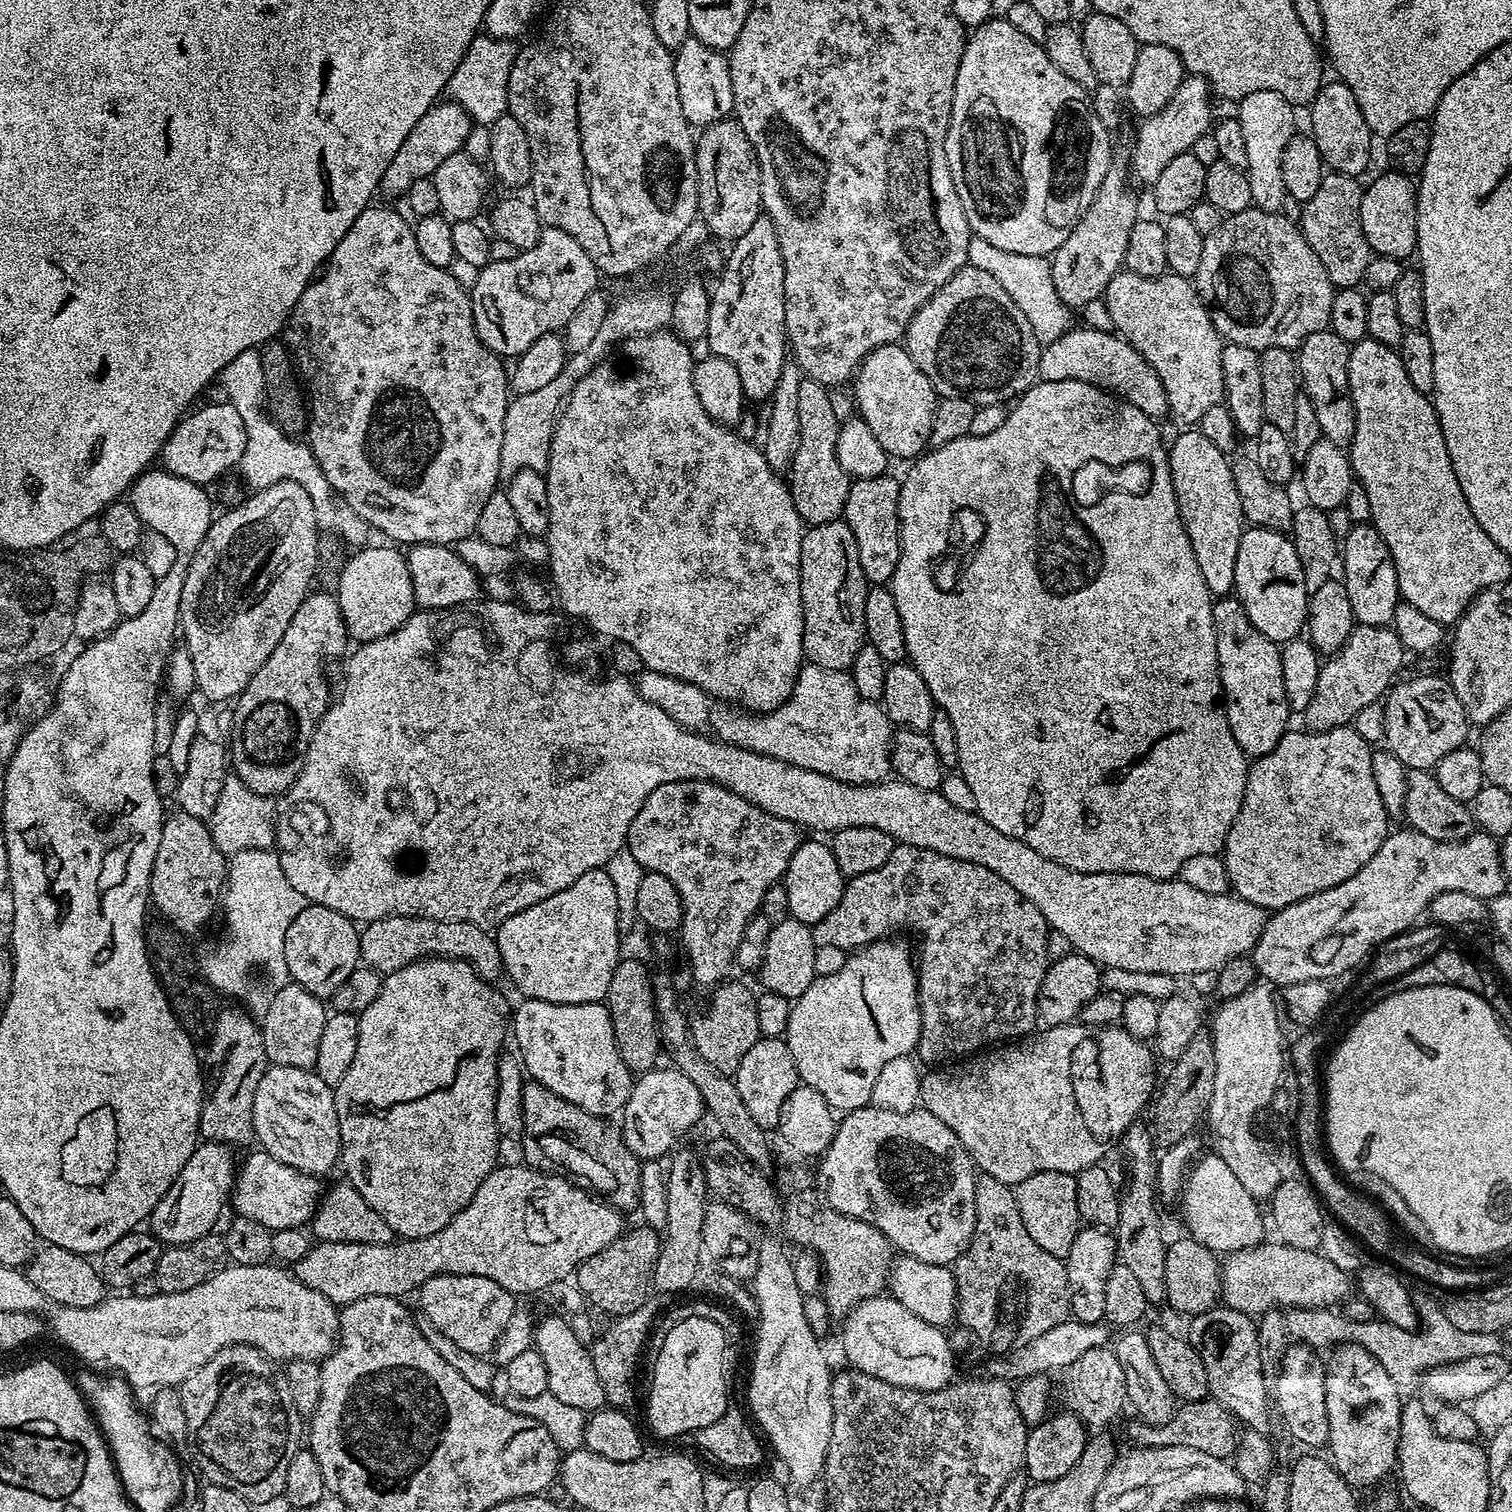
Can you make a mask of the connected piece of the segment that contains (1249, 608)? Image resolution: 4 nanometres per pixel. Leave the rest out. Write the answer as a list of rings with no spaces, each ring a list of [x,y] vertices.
[[[1249,527],[1238,542],[1238,562],[1234,566],[1234,595],[1242,602],[1250,622],[1266,634],[1278,646],[1289,640],[1295,640],[1305,631],[1308,618],[1308,598],[1306,578],[1302,574],[1302,562],[1298,562],[1298,550],[1294,550],[1291,539],[1283,532],[1266,530],[1265,528]]]

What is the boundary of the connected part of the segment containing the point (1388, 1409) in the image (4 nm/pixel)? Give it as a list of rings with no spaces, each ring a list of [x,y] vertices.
[[[1337,1344],[1327,1353],[1324,1373],[1326,1374],[1326,1418],[1330,1418],[1330,1434],[1326,1445],[1332,1464],[1338,1474],[1354,1490],[1368,1488],[1388,1475],[1393,1475],[1398,1464],[1400,1451],[1400,1409],[1402,1391],[1394,1379],[1386,1374],[1385,1367],[1360,1345]]]

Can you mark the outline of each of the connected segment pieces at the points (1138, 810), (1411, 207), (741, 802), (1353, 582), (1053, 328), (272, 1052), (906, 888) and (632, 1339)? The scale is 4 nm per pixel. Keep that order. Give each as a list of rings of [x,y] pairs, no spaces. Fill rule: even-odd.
[[[1040,380],[1033,383],[1032,387],[1020,393],[1015,403],[1007,409],[1005,421],[992,434],[986,434],[985,437],[963,436],[954,442],[946,442],[933,447],[911,461],[910,467],[912,469],[900,480],[900,497],[898,498],[900,553],[898,554],[898,566],[894,566],[890,587],[894,594],[894,606],[898,606],[898,618],[902,618],[902,634],[906,634],[907,663],[912,664],[918,670],[918,674],[922,674],[926,686],[930,686],[930,694],[936,701],[937,709],[944,712],[950,718],[950,722],[954,722],[954,738],[958,738],[956,764],[958,769],[960,768],[961,774],[964,775],[964,784],[968,787],[973,802],[976,803],[973,804],[974,811],[986,822],[990,822],[990,826],[994,826],[994,830],[1002,830],[1002,834],[1006,834],[1010,838],[1018,838],[1018,842],[1026,842],[1026,846],[1030,846],[1030,850],[1038,850],[1038,854],[1042,854],[1042,858],[1050,858],[1070,870],[1142,874],[1155,880],[1170,880],[1179,877],[1180,868],[1186,862],[1186,858],[1194,858],[1194,854],[1217,854],[1223,849],[1226,834],[1230,834],[1230,826],[1234,822],[1234,818],[1238,818],[1238,810],[1242,806],[1250,764],[1243,750],[1238,746],[1238,742],[1234,742],[1234,734],[1228,725],[1228,715],[1224,713],[1222,707],[1220,667],[1218,666],[1214,618],[1212,617],[1214,597],[1206,586],[1206,581],[1202,579],[1202,570],[1198,570],[1198,558],[1194,558],[1190,538],[1180,520],[1178,502],[1172,485],[1172,475],[1168,469],[1168,448],[1160,441],[1160,432],[1156,429],[1156,424],[1157,421],[1153,417],[1147,416],[1142,410],[1138,410],[1138,406],[1121,400],[1118,396],[1113,396],[1111,392],[1103,388],[1095,388],[1093,384],[1077,380],[1063,380],[1062,382]],[[1140,464],[1152,468],[1152,473],[1149,474],[1148,481],[1145,482],[1141,492],[1139,486],[1136,485],[1140,480],[1140,475],[1144,472],[1144,468]],[[1119,479],[1128,479],[1132,484],[1120,484]],[[961,509],[972,509],[984,517],[984,539],[978,545],[978,552],[984,560],[978,561],[977,572],[972,572],[968,576],[968,592],[974,599],[981,600],[980,608],[964,608],[963,602],[956,600],[957,593],[955,591],[943,592],[933,580],[934,565],[947,553],[944,551],[948,548],[948,531],[951,528],[953,531],[954,517]]]
[[[1387,170],[1381,176],[1376,176],[1373,178],[1369,184],[1366,184],[1364,188],[1364,193],[1362,194],[1362,210],[1360,211],[1360,217],[1362,218],[1362,234],[1366,234],[1366,242],[1371,246],[1373,253],[1377,256],[1389,256],[1395,260],[1404,262],[1407,261],[1407,256],[1410,257],[1416,251],[1416,190],[1417,185],[1414,183],[1413,177],[1411,175],[1397,172],[1395,170]]]
[[[675,780],[669,784],[658,786],[658,790],[654,790],[654,794],[650,794],[646,798],[642,810],[638,810],[634,822],[630,822],[626,850],[630,854],[634,854],[634,858],[638,858],[638,862],[645,870],[657,872],[658,874],[666,874],[666,878],[672,883],[674,890],[678,890],[678,898],[682,902],[682,910],[684,911],[684,917],[678,929],[678,937],[680,936],[680,944],[684,947],[685,954],[688,955],[688,968],[692,971],[694,983],[701,984],[705,990],[708,990],[729,979],[731,972],[728,971],[733,971],[736,963],[738,942],[742,942],[742,930],[746,930],[750,918],[758,915],[760,903],[762,902],[762,894],[766,894],[766,890],[770,890],[770,886],[783,881],[784,871],[790,866],[790,858],[794,858],[794,850],[801,842],[802,832],[797,825],[791,824],[786,818],[780,818],[758,806],[754,806],[754,802],[729,792],[721,784],[715,784],[709,780]]]
[[[1371,523],[1353,524],[1350,532],[1342,539],[1342,568],[1343,564],[1342,579],[1346,586],[1346,594],[1350,594],[1350,610],[1352,611],[1353,621],[1356,624],[1365,624],[1366,626],[1391,625],[1394,610],[1402,602],[1402,597],[1396,577],[1394,558],[1389,556],[1388,547],[1382,538],[1382,534],[1378,534],[1378,530],[1372,527]]]
[[[972,238],[968,241],[968,264],[978,270],[986,270],[994,278],[998,278],[998,282],[1002,282],[1002,290],[1006,290],[1006,294],[1010,294],[1010,298],[1018,302],[1018,310],[1026,314],[1026,319],[1030,321],[1030,330],[1034,330],[1041,345],[1054,342],[1063,332],[1068,331],[1070,309],[1054,290],[1052,266],[1047,259],[1026,254],[1010,254],[1006,250],[998,250],[998,246],[990,246],[990,242]]]
[[[285,982],[274,994],[270,1010],[262,1018],[264,1045],[269,1065],[294,1066],[295,1068],[315,1069],[318,1058],[318,1042],[321,1041],[322,1028],[329,1013],[324,1010],[325,1001],[310,994],[302,986]]]
[[[897,843],[893,847],[890,858],[878,866],[878,870],[866,870],[866,874],[858,874],[851,877],[845,883],[842,898],[838,898],[838,906],[826,914],[817,924],[811,925],[812,937],[817,949],[824,948],[848,948],[847,950],[859,950],[866,944],[872,944],[875,940],[883,940],[893,934],[900,934],[903,928],[913,928],[920,935],[920,952],[918,948],[918,998],[920,999],[920,1037],[916,1043],[915,1055],[921,1056],[928,1066],[940,1066],[945,1062],[955,1061],[957,1058],[967,1058],[997,1042],[1012,1042],[1017,1038],[1023,1038],[1037,1027],[1038,1021],[1038,995],[1044,976],[1048,973],[1050,961],[1046,950],[1046,938],[1050,931],[1046,918],[1042,918],[1042,910],[1034,906],[1010,882],[1006,882],[994,870],[986,870],[986,866],[978,866],[974,862],[966,862],[958,858],[950,858],[946,854],[938,854],[934,850],[926,850],[918,846]]]
[[[648,1299],[638,1306],[638,1310],[630,1310],[630,1314],[617,1316],[612,1325],[592,1340],[590,1351],[594,1362],[594,1371],[598,1374],[598,1382],[602,1382],[602,1394],[605,1405],[621,1410],[631,1409],[636,1400],[636,1371],[642,1365],[642,1357],[648,1347],[649,1333],[658,1319],[655,1299]]]

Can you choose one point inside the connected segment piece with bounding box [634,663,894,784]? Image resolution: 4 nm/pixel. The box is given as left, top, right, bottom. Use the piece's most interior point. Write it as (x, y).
(825, 725)

